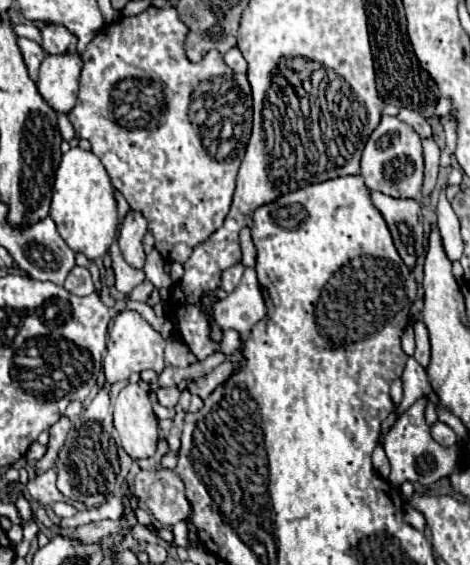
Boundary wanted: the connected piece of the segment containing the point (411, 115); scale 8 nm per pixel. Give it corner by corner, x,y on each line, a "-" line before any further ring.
400,108
400,112
398,112
398,118
402,120
402,122
406,122
406,124
410,124
422,138
426,138
426,136
430,136
432,132
430,132
430,124
418,114
418,112
414,112
414,110
408,110
408,108

